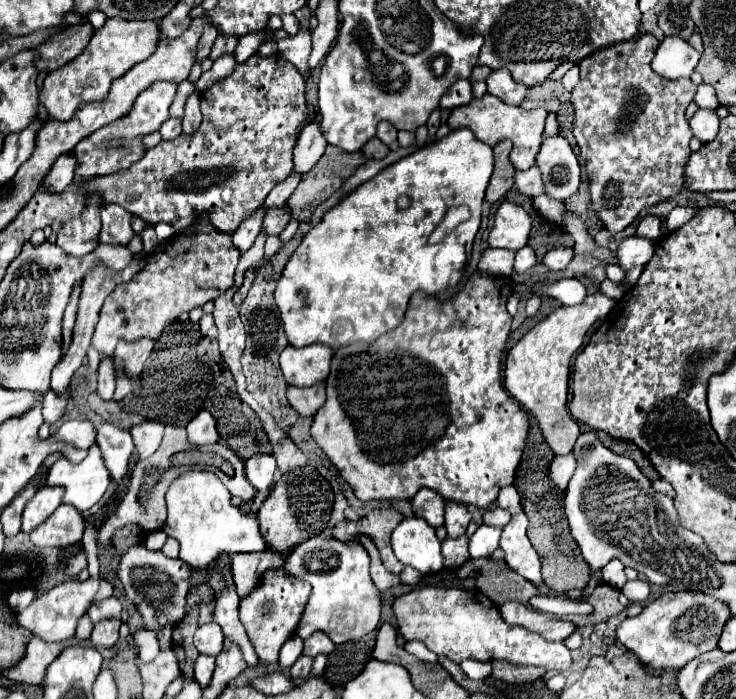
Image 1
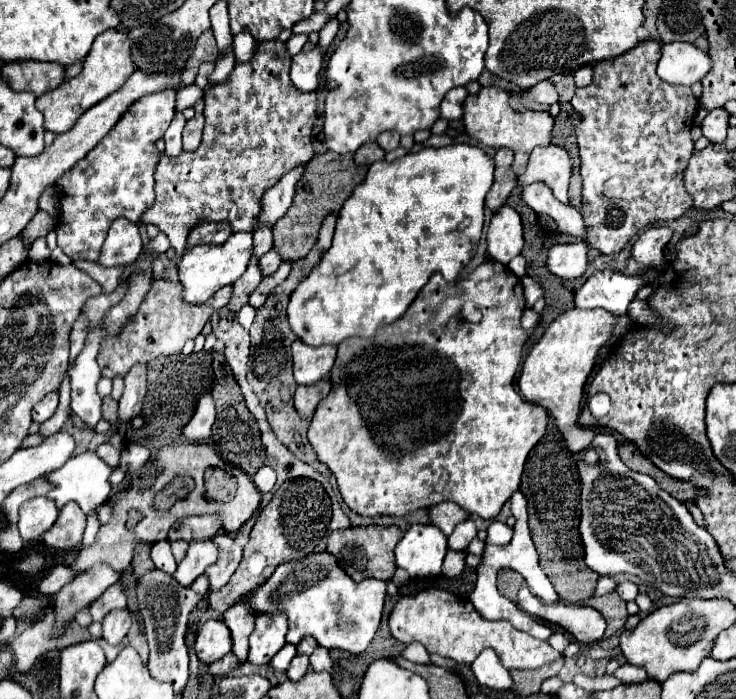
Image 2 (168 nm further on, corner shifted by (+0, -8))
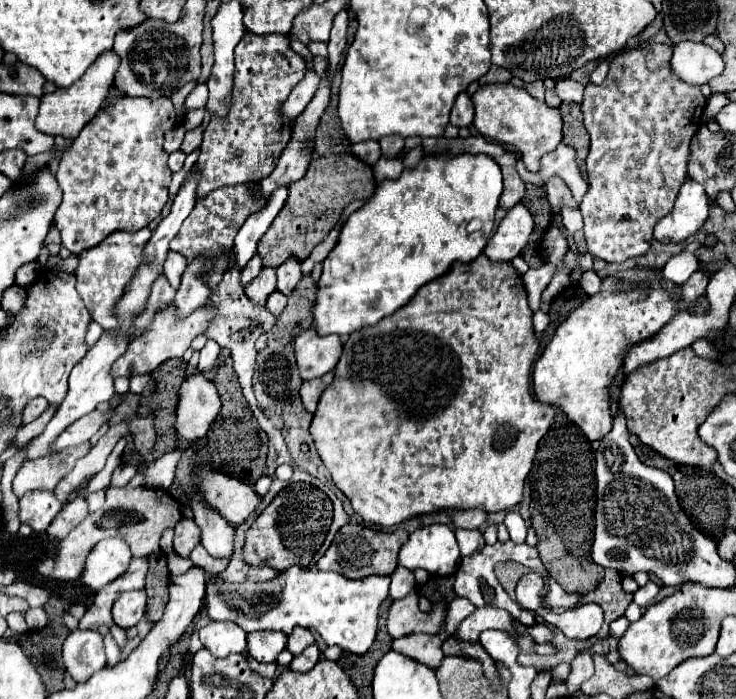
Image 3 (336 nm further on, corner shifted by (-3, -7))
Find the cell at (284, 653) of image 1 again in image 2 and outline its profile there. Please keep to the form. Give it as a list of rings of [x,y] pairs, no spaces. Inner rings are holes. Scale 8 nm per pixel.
[[[286,644],[274,658],[272,658],[272,668],[276,670],[276,672],[286,672],[288,670],[288,666],[290,666],[290,662],[292,662],[292,658],[296,656],[298,652],[296,652],[296,646],[292,646],[292,644]]]

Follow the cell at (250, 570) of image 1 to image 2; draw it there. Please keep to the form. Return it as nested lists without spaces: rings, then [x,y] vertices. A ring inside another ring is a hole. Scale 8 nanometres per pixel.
[[[252,590],[250,594],[238,598],[236,604],[232,604],[224,612],[224,624],[232,632],[232,654],[236,656],[236,660],[240,664],[246,662],[246,656],[248,656],[248,636],[252,634],[254,620],[256,620],[256,612],[250,606],[250,600],[252,600],[254,592],[256,590]]]

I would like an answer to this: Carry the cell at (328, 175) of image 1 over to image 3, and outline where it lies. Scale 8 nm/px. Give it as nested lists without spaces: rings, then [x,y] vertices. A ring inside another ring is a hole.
[[[351,153],[315,157],[303,179],[289,187],[289,199],[285,201],[279,215],[273,219],[271,227],[263,233],[257,243],[257,253],[263,259],[263,267],[277,269],[287,259],[295,257],[305,261],[313,247],[321,243],[327,233],[339,221],[343,209],[355,199],[367,199],[375,191],[375,177],[367,163]]]

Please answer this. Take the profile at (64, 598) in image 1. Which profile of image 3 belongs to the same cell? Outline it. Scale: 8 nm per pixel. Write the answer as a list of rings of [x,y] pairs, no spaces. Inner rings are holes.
[[[123,535],[99,541],[87,557],[85,571],[81,575],[83,585],[91,591],[101,591],[107,583],[127,571],[131,557],[131,549]]]

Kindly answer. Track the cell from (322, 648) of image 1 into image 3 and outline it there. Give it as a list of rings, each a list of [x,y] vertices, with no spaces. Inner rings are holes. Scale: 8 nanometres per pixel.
[[[295,627],[287,637],[285,649],[289,649],[289,653],[293,653],[293,655],[299,655],[311,643],[315,643],[315,635],[305,627]]]

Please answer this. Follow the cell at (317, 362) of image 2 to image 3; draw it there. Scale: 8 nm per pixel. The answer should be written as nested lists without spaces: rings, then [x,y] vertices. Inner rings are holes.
[[[307,329],[295,339],[295,357],[301,379],[323,377],[335,369],[341,357],[341,337],[321,337],[313,329]]]

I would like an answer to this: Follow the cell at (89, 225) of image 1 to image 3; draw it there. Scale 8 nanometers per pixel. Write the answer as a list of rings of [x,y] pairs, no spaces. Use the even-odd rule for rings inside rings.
[[[123,95],[105,101],[63,153],[57,169],[63,203],[55,213],[55,227],[61,233],[63,247],[79,255],[115,231],[133,233],[147,227],[161,213],[169,199],[171,183],[163,135],[175,125],[177,113],[169,97],[151,101]]]

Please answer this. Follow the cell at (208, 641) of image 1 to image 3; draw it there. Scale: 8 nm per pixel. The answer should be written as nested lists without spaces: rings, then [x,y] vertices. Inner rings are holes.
[[[211,621],[199,631],[199,637],[215,657],[227,657],[229,653],[243,653],[247,649],[247,635],[231,621]]]

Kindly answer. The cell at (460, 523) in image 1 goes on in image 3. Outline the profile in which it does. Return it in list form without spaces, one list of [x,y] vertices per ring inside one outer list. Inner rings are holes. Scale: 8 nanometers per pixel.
[[[455,529],[455,537],[461,549],[461,555],[473,555],[485,547],[485,539],[481,531],[469,531],[469,529]]]

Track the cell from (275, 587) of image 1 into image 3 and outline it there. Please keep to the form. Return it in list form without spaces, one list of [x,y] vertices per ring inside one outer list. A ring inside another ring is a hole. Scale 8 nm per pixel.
[[[257,631],[255,635],[247,635],[249,655],[259,663],[275,663],[277,655],[285,649],[287,635],[279,631]]]

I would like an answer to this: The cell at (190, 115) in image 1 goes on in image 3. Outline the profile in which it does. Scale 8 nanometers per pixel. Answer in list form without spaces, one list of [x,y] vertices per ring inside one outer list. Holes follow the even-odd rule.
[[[197,127],[197,129],[193,129],[193,131],[189,131],[187,135],[185,135],[185,139],[183,139],[183,145],[181,145],[181,151],[183,153],[193,153],[199,145],[201,145],[201,139],[203,139],[203,127]]]

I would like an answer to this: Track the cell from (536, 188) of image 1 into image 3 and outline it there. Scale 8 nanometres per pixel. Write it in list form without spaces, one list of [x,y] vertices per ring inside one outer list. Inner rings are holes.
[[[551,177],[547,183],[545,183],[545,189],[547,189],[547,201],[551,203],[553,209],[561,209],[561,207],[573,207],[577,205],[569,187],[565,185],[565,181],[561,177]]]

